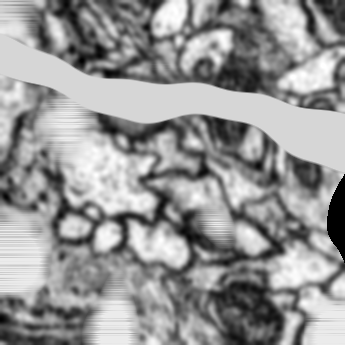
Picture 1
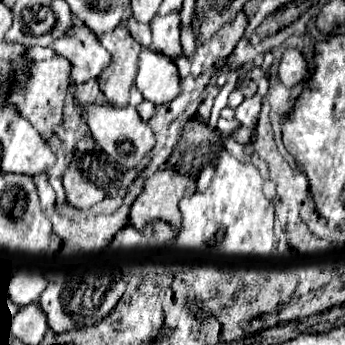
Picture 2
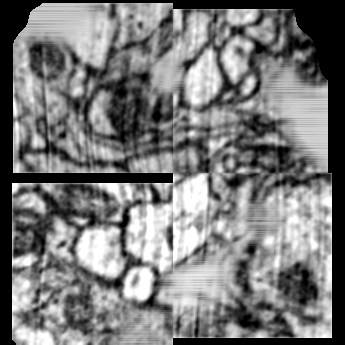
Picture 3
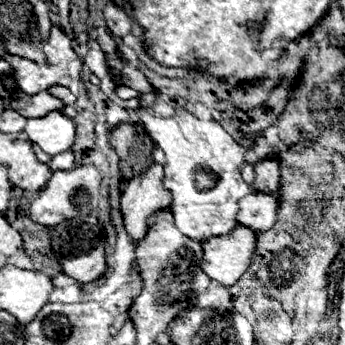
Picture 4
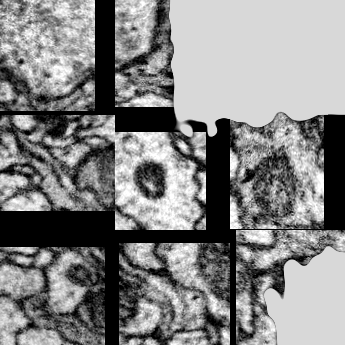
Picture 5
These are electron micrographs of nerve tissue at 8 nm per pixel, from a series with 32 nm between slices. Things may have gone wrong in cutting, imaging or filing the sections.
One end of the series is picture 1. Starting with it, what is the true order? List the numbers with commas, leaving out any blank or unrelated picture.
1, 2, 3, 4, 5

